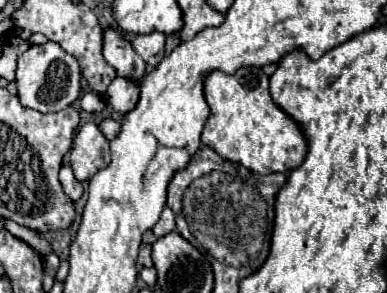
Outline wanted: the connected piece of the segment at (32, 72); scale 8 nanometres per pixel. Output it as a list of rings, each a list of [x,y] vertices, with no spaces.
[[[56,42],[44,46],[30,46],[16,68],[16,84],[20,104],[38,112],[60,112],[80,96],[80,68],[74,56],[66,54]]]

